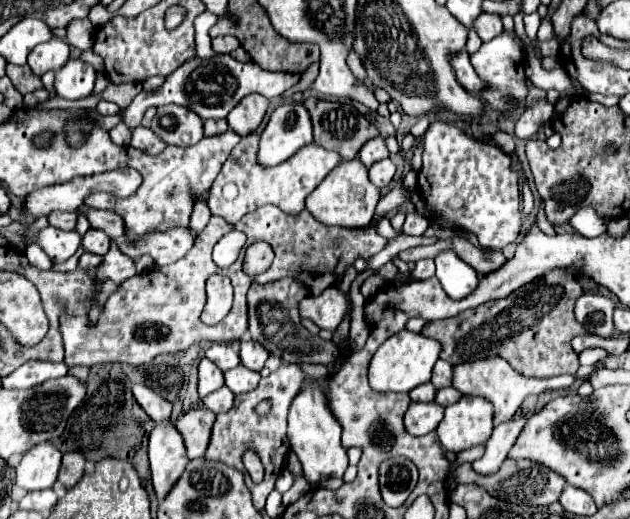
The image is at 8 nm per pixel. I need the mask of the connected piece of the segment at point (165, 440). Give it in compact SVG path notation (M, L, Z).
M172 421L164 425L156 425L150 433L150 469L152 469L152 483L156 489L158 499L164 499L172 485L186 469L186 447L182 435L174 427Z

